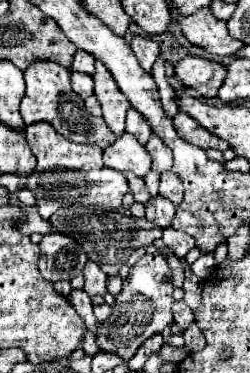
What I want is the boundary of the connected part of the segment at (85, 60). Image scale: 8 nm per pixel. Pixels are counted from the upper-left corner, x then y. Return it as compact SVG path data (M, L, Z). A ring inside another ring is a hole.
M76 51L76 55L74 55L74 61L72 61L72 67L70 67L72 71L80 71L80 73L88 73L88 75L92 75L94 73L94 57L90 55L90 53L86 53L86 51Z

